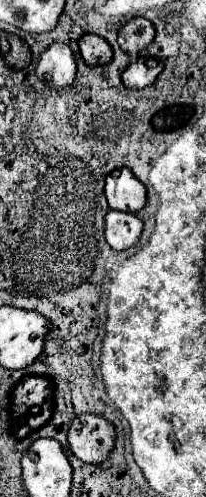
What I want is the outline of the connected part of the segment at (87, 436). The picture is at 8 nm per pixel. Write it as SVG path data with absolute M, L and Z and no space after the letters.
M84 413L68 429L70 451L84 463L102 463L114 447L114 425L100 415Z

